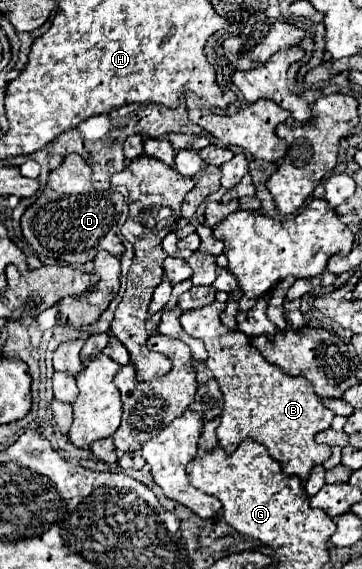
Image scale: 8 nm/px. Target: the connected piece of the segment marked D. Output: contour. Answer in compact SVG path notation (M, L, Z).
M79 154L65 156L63 166L49 174L47 186L25 210L21 218L23 236L39 256L77 268L91 262L99 250L107 250L117 258L125 252L117 236L123 196L119 192L97 192L91 174L91 166Z

